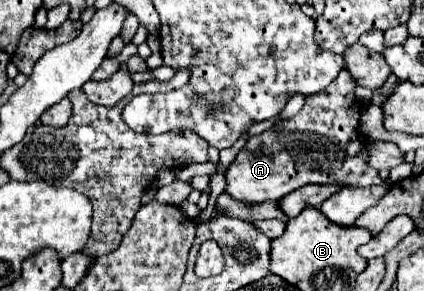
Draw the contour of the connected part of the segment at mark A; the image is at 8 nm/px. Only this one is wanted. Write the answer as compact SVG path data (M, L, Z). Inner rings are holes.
M346 69L320 93L306 97L302 111L298 111L292 119L278 121L278 127L270 127L268 131L250 137L242 151L232 161L226 171L226 193L242 203L262 203L262 201L280 201L288 193L308 185L308 183L340 183L350 187L366 187L366 185L382 185L384 179L376 169L368 167L368 153L364 153L364 139L358 133L360 121L360 103L354 97L356 83L350 79Z

